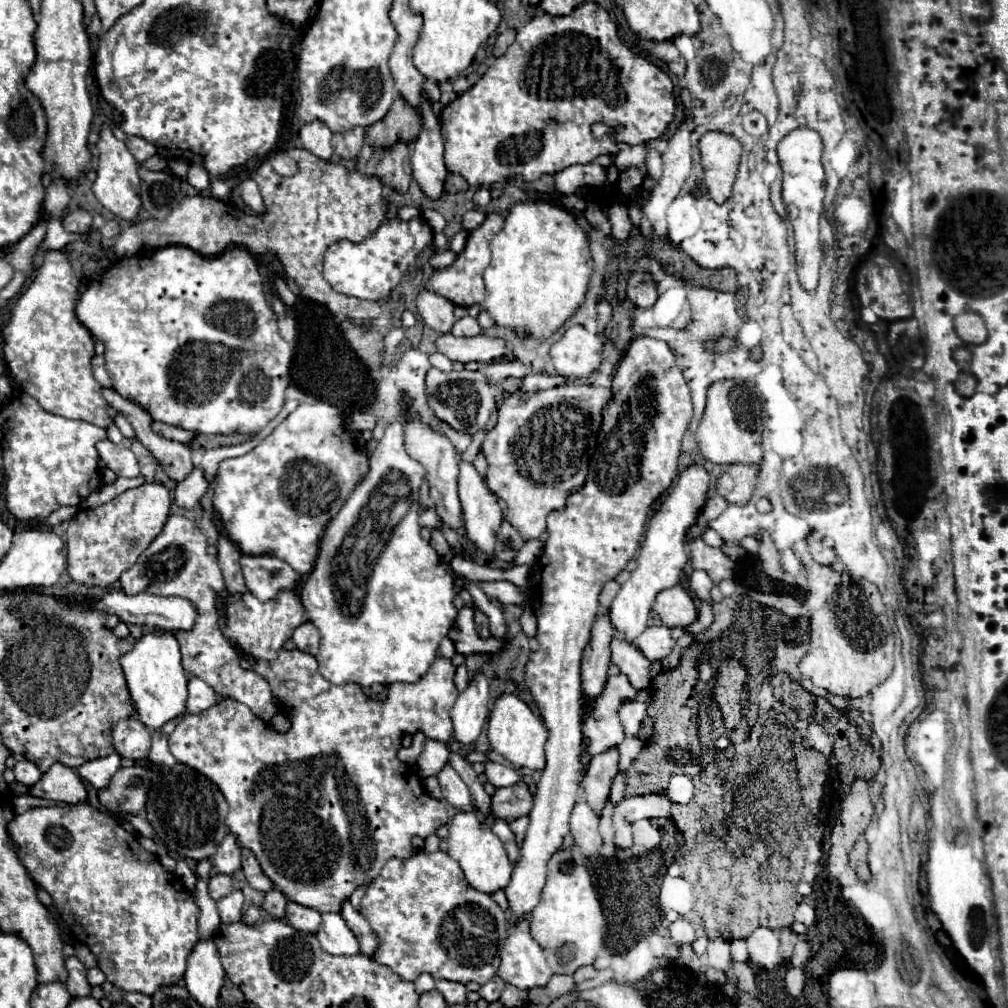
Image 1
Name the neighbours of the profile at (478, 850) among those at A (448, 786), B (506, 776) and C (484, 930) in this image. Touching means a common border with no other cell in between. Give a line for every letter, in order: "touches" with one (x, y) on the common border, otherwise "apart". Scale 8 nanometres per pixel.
A: touches (474, 814)
B: apart
C: touches (464, 877)

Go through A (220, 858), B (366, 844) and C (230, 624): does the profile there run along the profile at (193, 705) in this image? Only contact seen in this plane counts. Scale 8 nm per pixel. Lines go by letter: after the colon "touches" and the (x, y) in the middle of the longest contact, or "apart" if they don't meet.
A: apart
B: touches (205, 709)
C: apart

